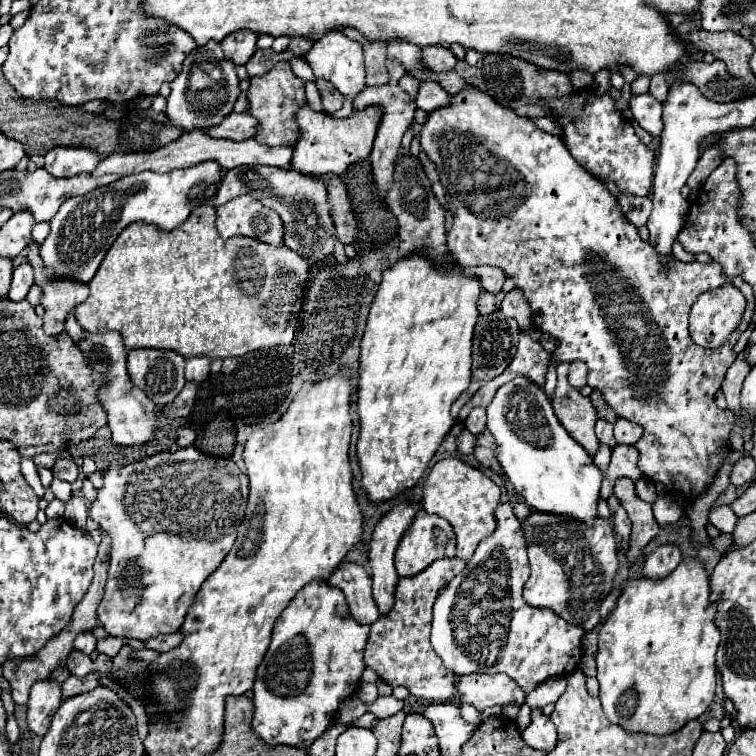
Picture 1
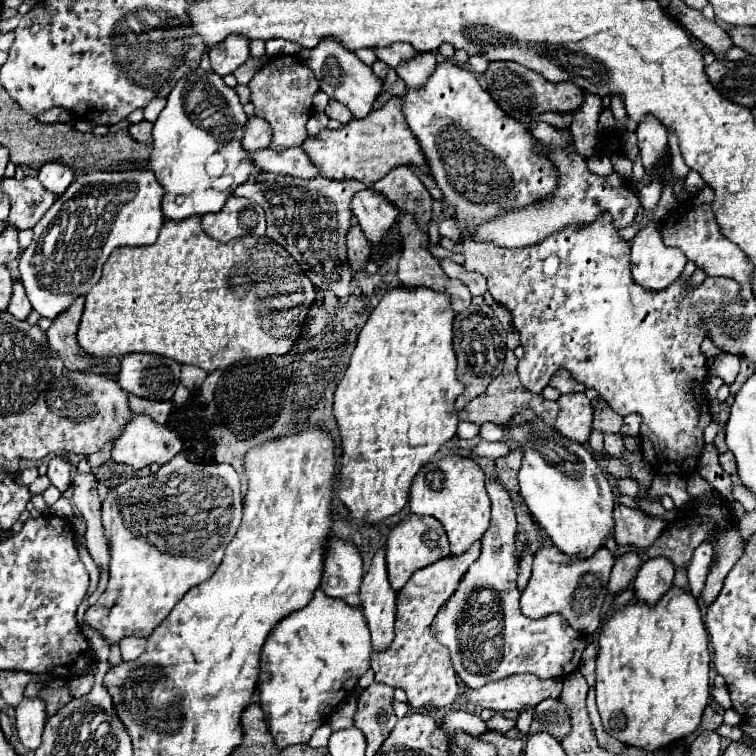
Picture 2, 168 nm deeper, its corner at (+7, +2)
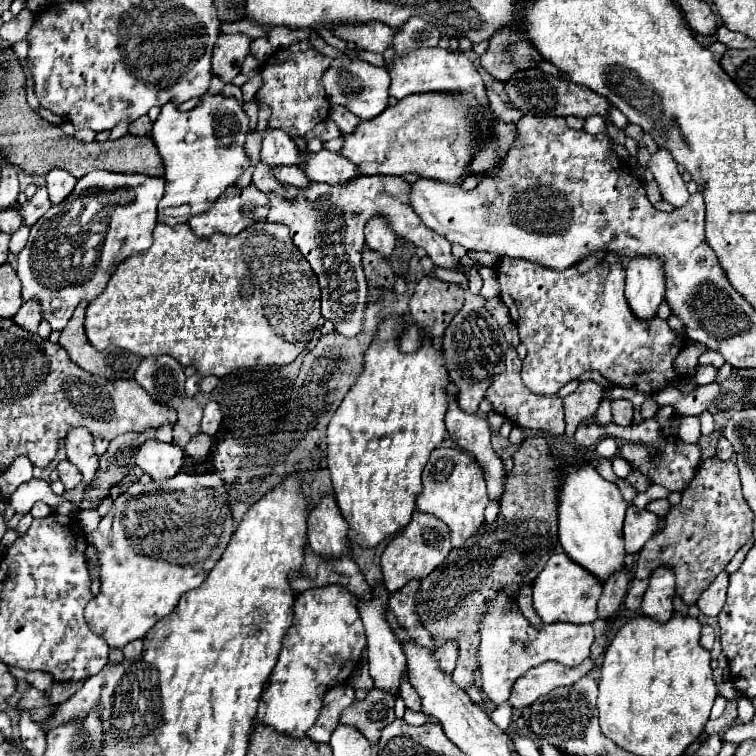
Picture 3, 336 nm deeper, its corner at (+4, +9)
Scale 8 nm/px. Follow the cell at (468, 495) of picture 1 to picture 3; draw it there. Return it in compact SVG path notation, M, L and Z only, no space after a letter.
M437 448L431 452L431 458L423 470L423 492L417 498L417 510L429 512L443 520L451 530L451 544L459 548L483 524L483 510L489 502L485 490L483 470L475 456L457 448Z

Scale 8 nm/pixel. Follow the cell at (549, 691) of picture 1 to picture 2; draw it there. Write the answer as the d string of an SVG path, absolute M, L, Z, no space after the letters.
M548 697L534 707L534 721L530 731L548 731L556 739L568 731L568 719L564 719L564 709L560 707L558 699Z

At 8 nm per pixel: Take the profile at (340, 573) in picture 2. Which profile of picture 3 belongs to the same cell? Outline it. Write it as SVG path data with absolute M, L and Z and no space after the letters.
M333 494L321 496L321 500L311 506L307 516L307 540L313 552L329 556L349 552L347 530L347 522L339 512Z

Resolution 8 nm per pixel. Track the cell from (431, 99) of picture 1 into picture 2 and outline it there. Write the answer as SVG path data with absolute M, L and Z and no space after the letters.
M422 53L420 59L412 59L412 63L404 63L404 65L400 63L400 67L396 67L396 73L404 79L404 83L410 89L418 89L424 87L424 83L434 73L434 69L436 69L434 53Z

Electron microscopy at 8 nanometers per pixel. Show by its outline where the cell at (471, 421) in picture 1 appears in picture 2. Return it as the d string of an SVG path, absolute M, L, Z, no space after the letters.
M482 423L480 425L480 433L478 433L480 439L484 441L500 441L504 437L504 431L500 425L494 425L494 423Z

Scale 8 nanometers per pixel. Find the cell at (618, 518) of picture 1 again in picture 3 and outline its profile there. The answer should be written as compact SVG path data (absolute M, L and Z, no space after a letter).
M629 506L627 516L625 516L625 526L623 526L625 550L629 554L637 554L643 548L643 544L653 536L657 522L659 522L657 514Z

